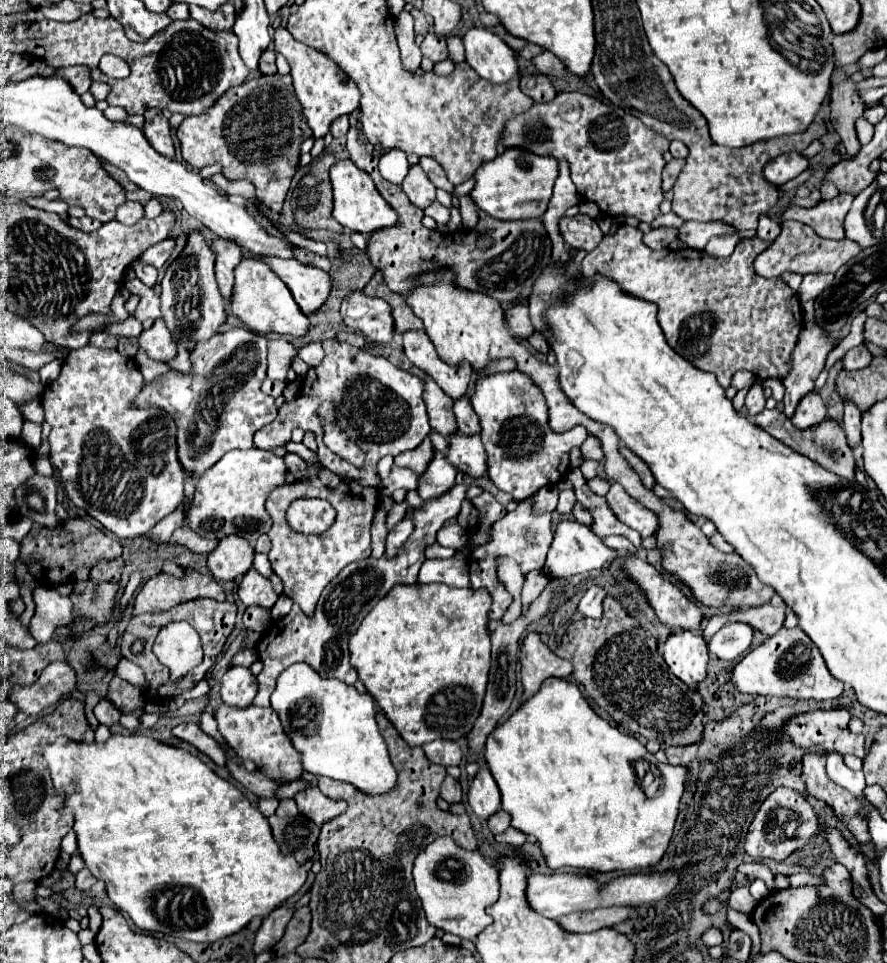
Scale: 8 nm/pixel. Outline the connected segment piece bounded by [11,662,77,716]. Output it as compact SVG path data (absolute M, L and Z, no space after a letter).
M51 662L41 672L41 678L33 686L15 686L11 700L17 708L29 716L37 716L41 710L55 706L77 684L75 670L65 662Z

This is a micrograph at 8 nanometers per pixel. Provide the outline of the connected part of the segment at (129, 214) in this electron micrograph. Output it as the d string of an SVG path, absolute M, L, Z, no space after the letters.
M125 202L117 208L115 220L121 224L135 224L143 218L143 206L139 202Z

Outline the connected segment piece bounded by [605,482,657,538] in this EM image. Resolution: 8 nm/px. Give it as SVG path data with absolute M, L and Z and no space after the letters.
M617 482L611 484L607 496L605 496L609 508L613 510L613 514L627 524L629 528L637 530L641 534L641 538L647 538L651 534L655 534L657 530L657 516L647 510L641 502L637 502L635 498L631 498L629 494L625 494L623 486L619 486Z

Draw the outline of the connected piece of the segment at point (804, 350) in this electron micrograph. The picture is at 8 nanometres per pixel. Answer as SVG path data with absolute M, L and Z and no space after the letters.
M815 320L803 324L799 342L793 352L793 370L783 380L783 386L785 386L783 414L787 418L793 418L799 398L815 390L815 378L825 368L825 360L835 346L837 346L837 340L829 338Z

